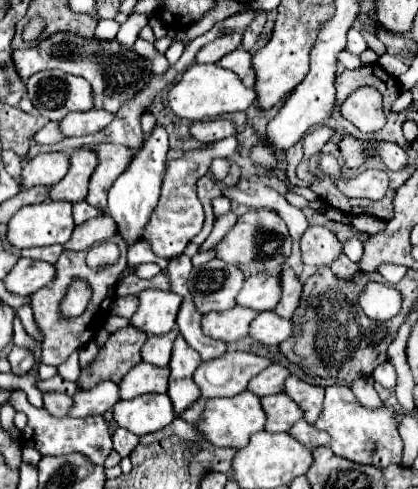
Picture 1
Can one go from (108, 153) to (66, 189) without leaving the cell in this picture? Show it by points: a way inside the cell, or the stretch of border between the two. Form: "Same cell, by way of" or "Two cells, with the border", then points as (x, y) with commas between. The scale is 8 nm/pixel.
Two cells, with the border (85, 147), (95, 152), (98, 160), (97, 167), (95, 168), (95, 171), (93, 172), (93, 175), (91, 176), (88, 185), (88, 194), (85, 200)

